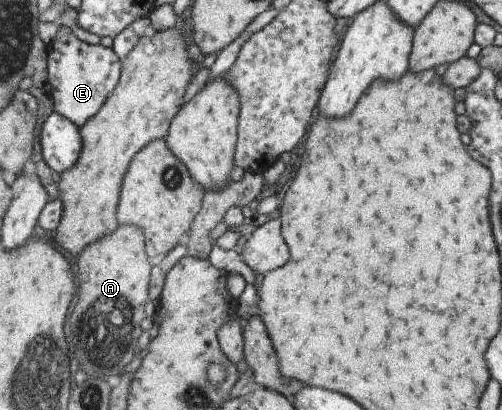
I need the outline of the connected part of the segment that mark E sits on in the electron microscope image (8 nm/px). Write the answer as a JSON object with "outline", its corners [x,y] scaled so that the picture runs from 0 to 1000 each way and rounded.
{"outline":[[[135,63],[120,66],[96,134],[96,198],[90,215],[108,246],[108,271],[165,310],[207,261],[243,185],[245,159],[219,115],[161,100]]]}

